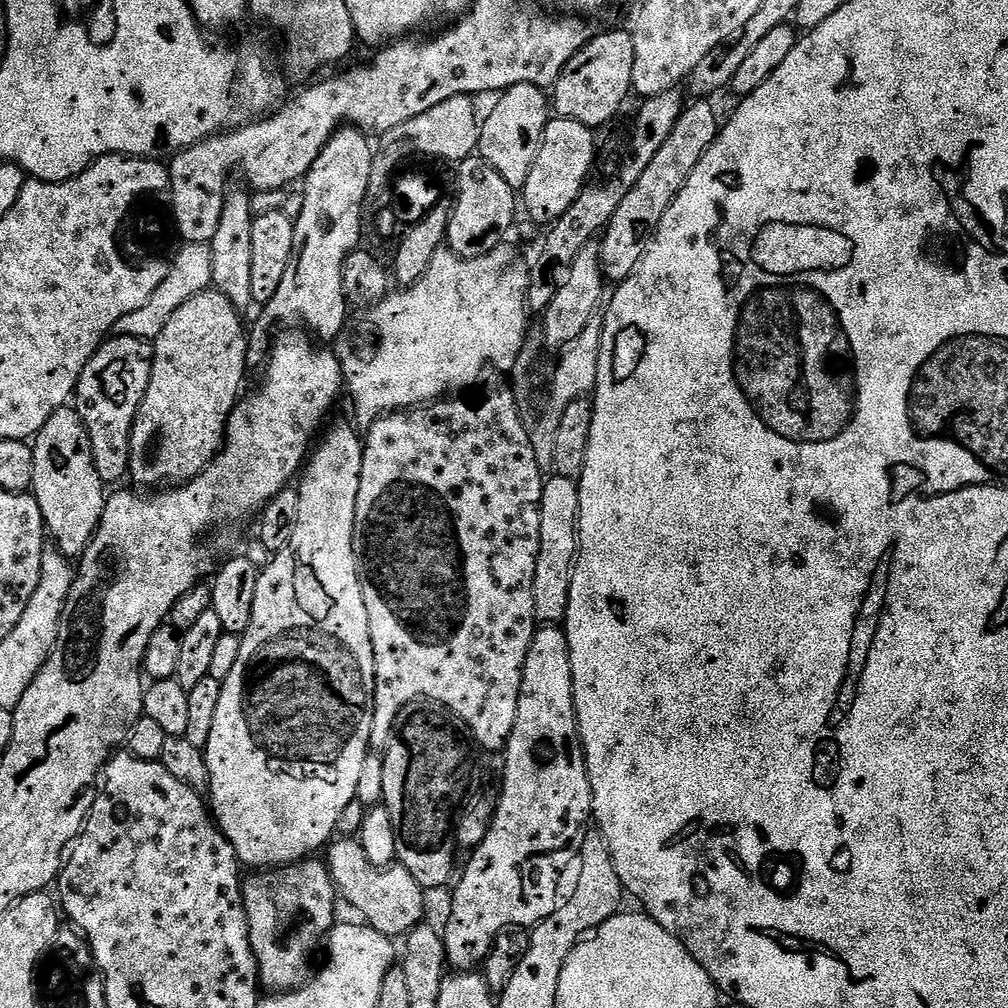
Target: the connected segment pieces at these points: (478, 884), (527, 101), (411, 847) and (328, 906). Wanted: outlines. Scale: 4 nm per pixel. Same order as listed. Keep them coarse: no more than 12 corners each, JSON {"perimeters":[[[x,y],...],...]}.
{"perimeters":[[[540,626],[504,789],[442,924],[483,965],[593,818],[568,633]],[[507,88],[478,155],[520,190],[550,119],[545,89]],[[406,705],[383,749],[396,860],[451,881],[478,745],[449,708]],[[309,858],[243,881],[268,990],[310,979],[337,923],[328,865]]]}

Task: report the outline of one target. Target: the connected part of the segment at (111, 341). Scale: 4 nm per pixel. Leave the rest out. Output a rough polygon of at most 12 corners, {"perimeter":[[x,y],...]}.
{"perimeter":[[104,341],[76,383],[94,470],[128,476],[152,344]]}

